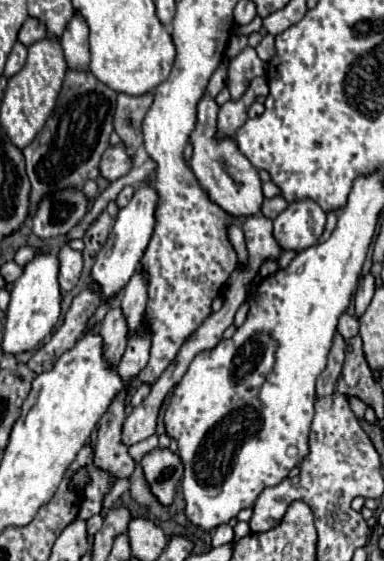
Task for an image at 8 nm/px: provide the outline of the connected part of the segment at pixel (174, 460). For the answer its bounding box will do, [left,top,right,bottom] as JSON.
[139,446,183,506]

